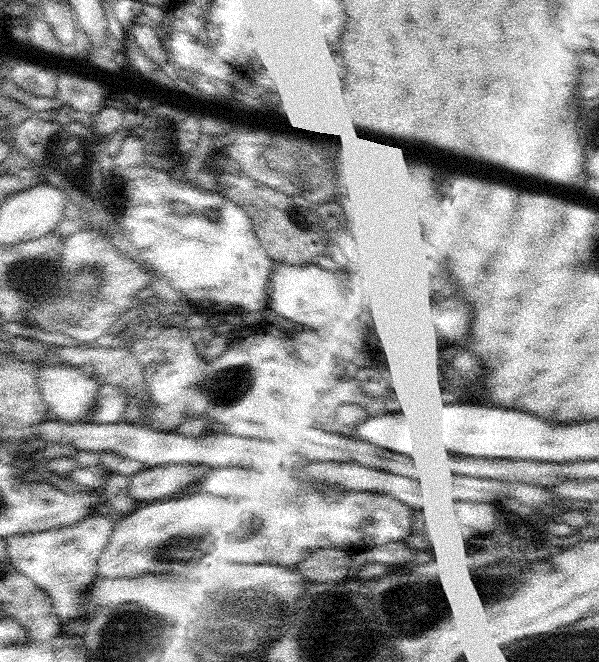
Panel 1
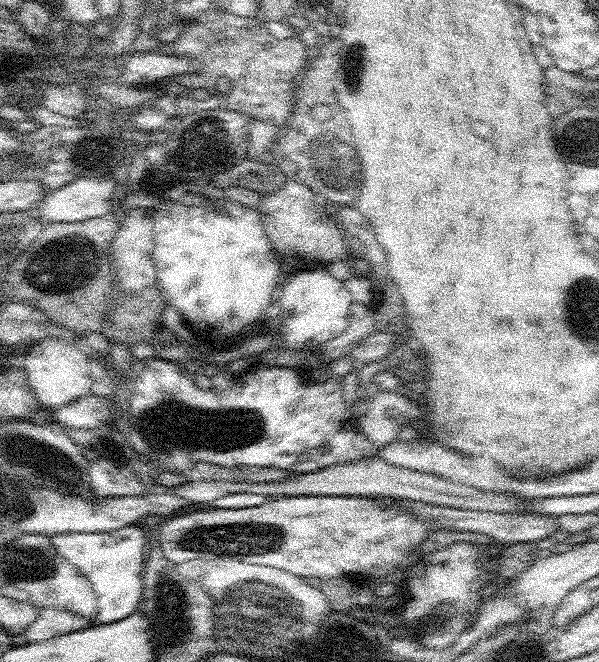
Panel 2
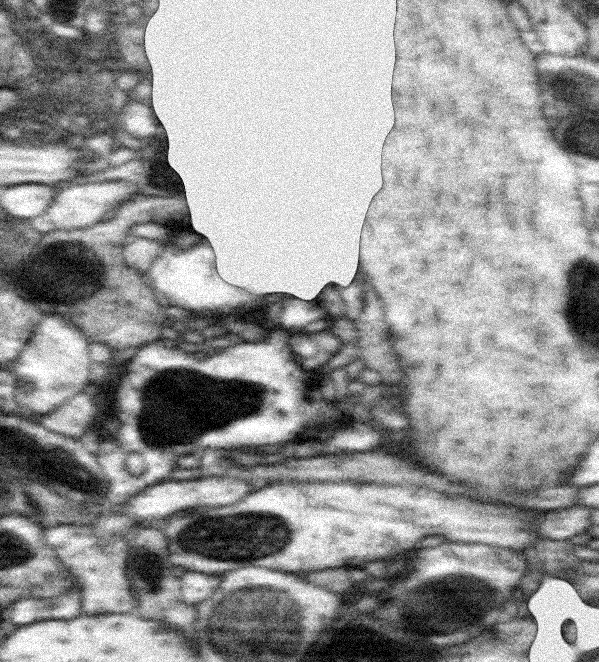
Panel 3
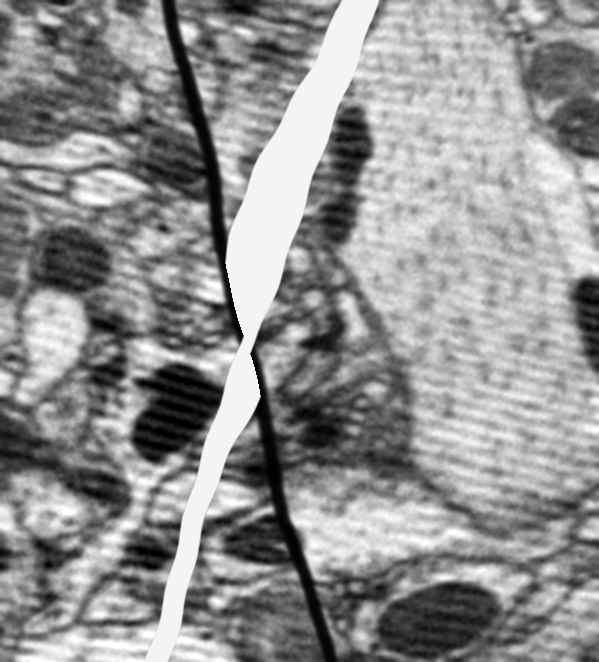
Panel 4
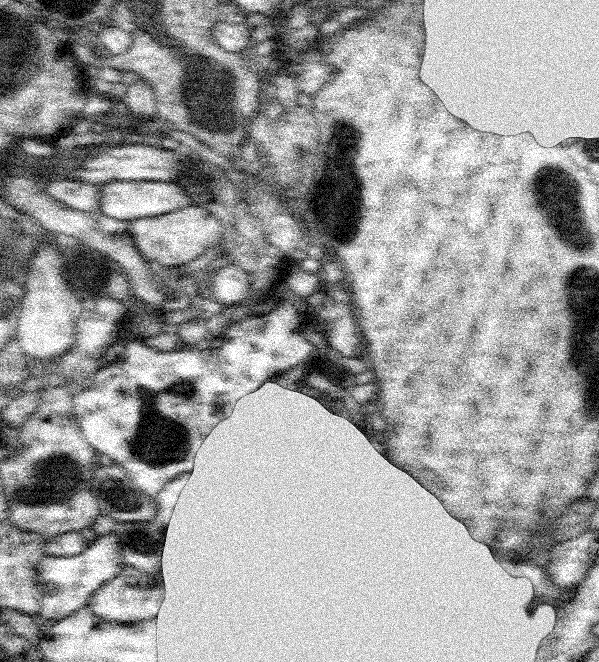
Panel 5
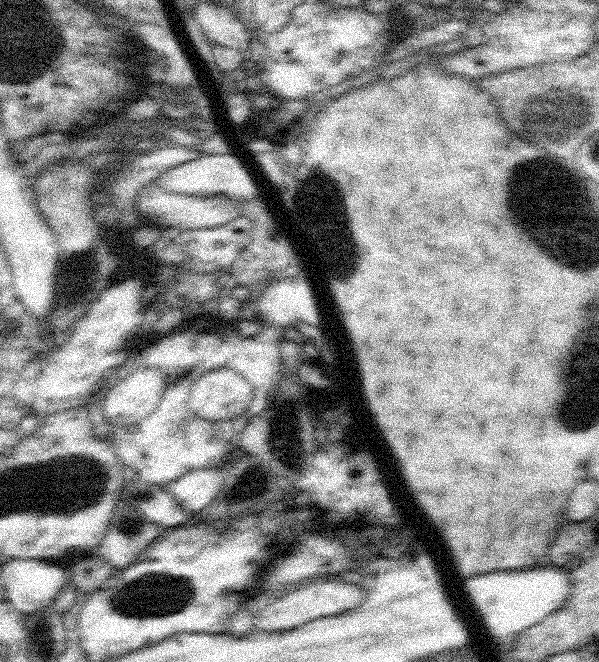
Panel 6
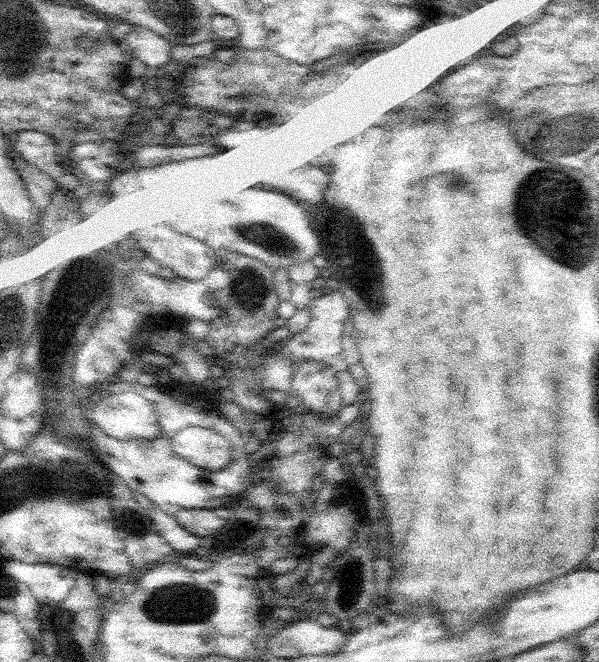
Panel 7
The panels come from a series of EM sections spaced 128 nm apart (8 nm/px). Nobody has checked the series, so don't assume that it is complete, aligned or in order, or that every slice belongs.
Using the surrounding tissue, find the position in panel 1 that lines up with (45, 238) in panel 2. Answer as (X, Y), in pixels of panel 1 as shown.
(15, 245)

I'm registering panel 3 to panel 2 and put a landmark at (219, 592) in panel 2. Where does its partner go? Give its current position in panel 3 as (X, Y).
(210, 606)

